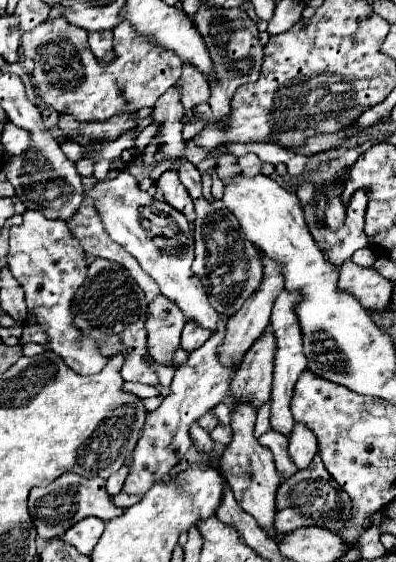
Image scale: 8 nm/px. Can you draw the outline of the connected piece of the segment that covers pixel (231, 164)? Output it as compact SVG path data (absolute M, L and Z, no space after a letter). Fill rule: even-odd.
M220 145L220 147L218 147L218 151L220 151L222 155L220 155L220 159L218 159L218 169L216 169L218 177L220 177L224 183L226 183L226 179L230 179L230 175L238 175L238 173L240 173L238 157L226 153L226 149L228 149L228 145Z

